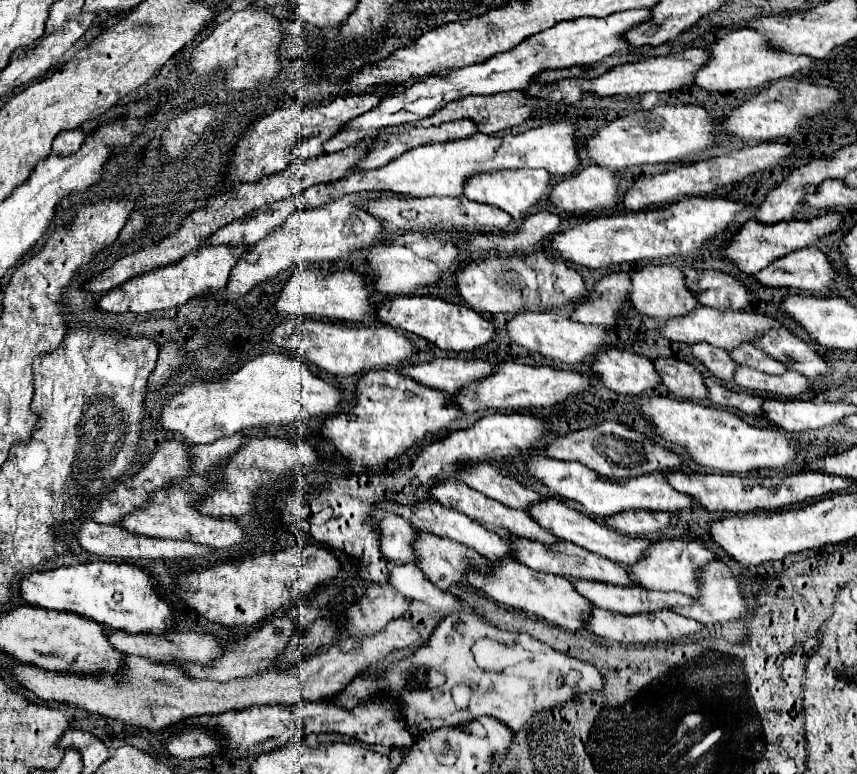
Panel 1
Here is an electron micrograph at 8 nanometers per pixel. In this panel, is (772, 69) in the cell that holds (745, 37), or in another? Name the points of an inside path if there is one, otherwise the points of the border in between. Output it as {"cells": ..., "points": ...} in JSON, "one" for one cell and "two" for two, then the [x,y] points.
{"cells":"one","points":[[757,54]]}

